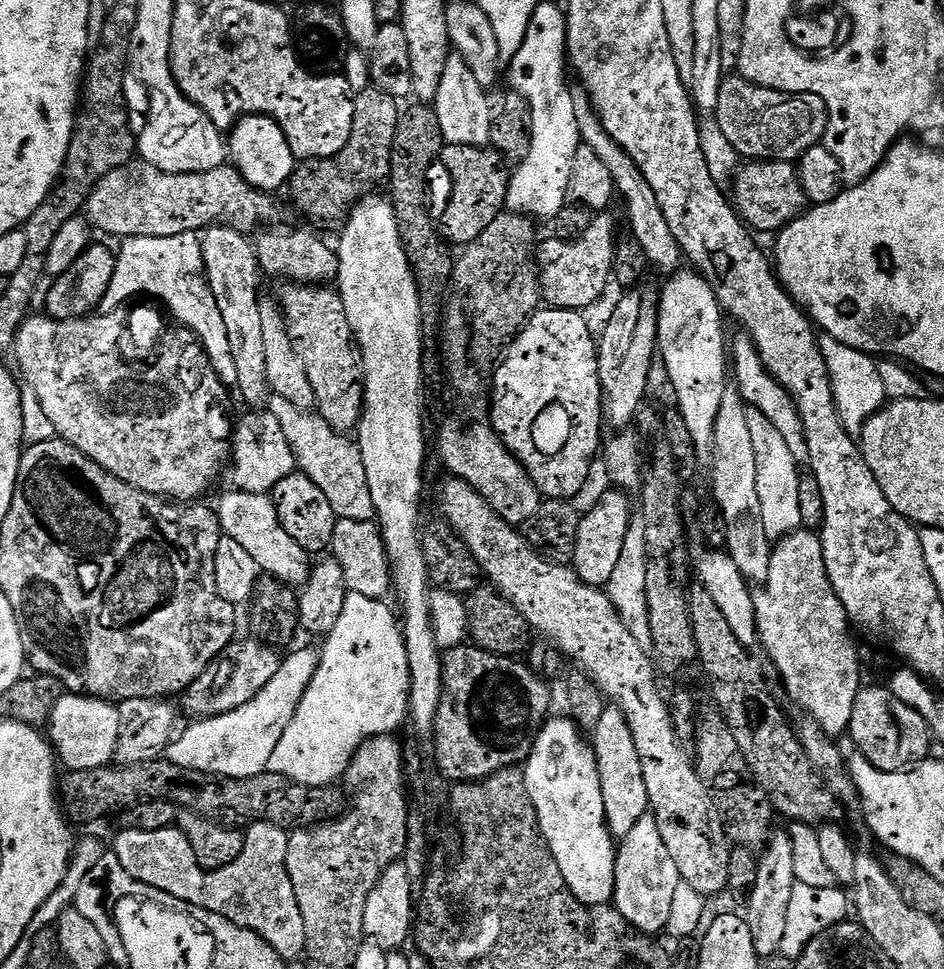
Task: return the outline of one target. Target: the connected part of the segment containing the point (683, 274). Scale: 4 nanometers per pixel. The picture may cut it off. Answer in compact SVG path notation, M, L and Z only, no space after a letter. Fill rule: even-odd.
M681 270L669 275L667 280L668 285L660 292L658 356L661 361L664 359L672 392L676 395L675 407L679 408L682 418L686 418L697 457L708 462L713 459L718 410L730 387L730 352L726 340L724 344L725 317L714 290L710 290L703 276L692 270Z

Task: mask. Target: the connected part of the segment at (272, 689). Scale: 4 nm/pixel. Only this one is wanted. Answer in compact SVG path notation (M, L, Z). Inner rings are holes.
M300 648L293 656L285 655L280 661L278 674L266 682L264 689L253 700L238 710L230 710L230 714L209 716L192 722L184 733L181 731L168 745L166 759L186 770L198 770L230 780L250 778L265 771L270 754L274 754L274 746L278 746L294 714L300 709L300 699L316 676L320 658L321 653L312 648Z

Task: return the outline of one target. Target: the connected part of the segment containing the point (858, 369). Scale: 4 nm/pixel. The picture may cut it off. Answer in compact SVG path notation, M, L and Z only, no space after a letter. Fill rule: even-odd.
M825 335L820 340L820 353L828 363L828 378L832 381L836 409L840 411L840 421L843 422L847 432L859 434L864 429L864 423L884 407L886 403L884 384L888 387L889 397L892 400L927 399L928 392L925 386L908 371L902 369L905 367L894 365L900 367L897 369L894 366L888 366L880 377L880 372L876 369L877 361L873 357L838 342L833 336Z

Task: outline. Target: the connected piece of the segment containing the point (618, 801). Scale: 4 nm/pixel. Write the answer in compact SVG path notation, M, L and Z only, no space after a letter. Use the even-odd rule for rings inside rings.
M615 706L605 708L598 726L591 733L590 743L596 749L596 761L600 766L608 829L613 837L622 838L630 834L635 824L650 812L646 778L642 774L642 762L638 758L638 746L634 742L628 717Z

